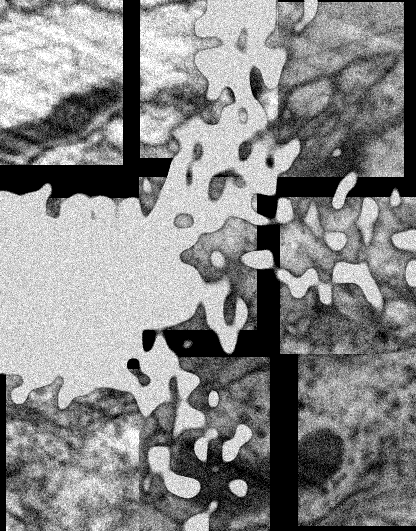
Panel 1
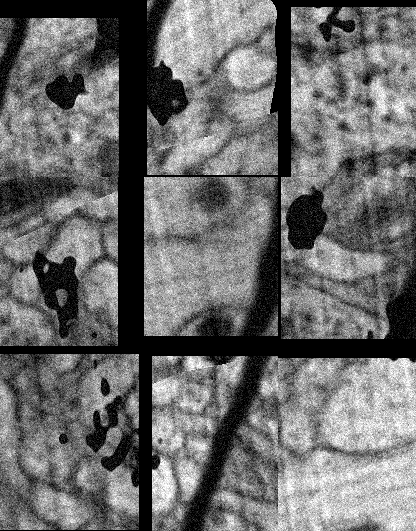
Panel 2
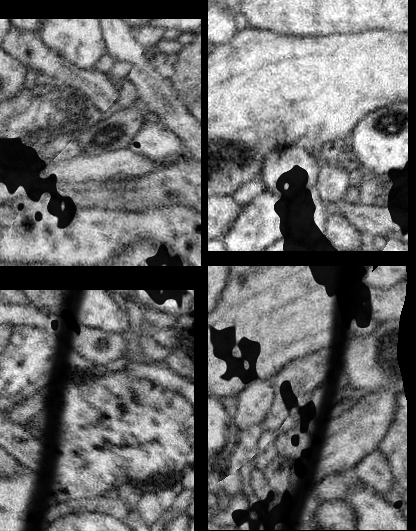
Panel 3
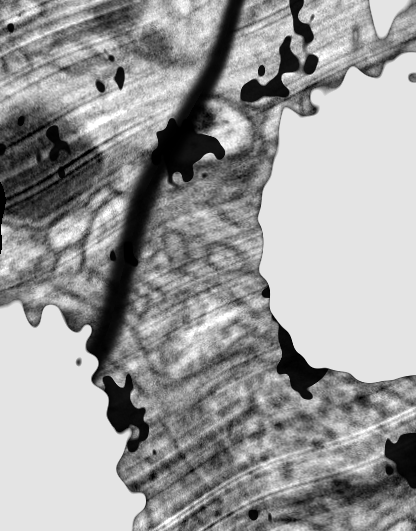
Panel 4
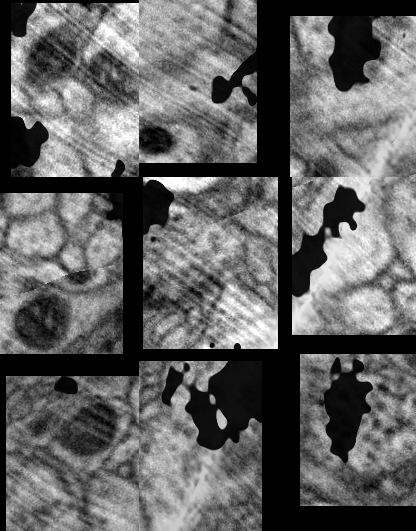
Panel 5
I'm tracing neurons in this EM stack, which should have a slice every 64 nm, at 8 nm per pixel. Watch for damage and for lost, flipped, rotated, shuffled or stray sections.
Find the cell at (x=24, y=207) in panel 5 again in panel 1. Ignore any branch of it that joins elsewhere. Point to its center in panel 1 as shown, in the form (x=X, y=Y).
(x=152, y=125)

